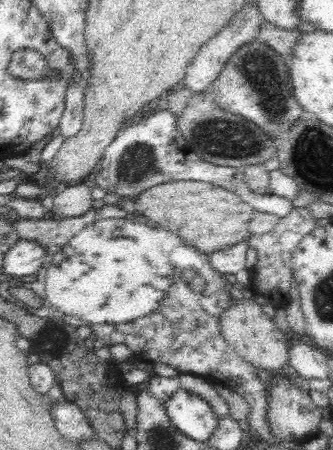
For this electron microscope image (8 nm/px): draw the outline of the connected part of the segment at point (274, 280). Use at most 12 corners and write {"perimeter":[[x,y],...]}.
{"perimeter":[[295,207],[269,232],[253,235],[253,295],[274,310],[289,306],[294,250],[315,227]]}

